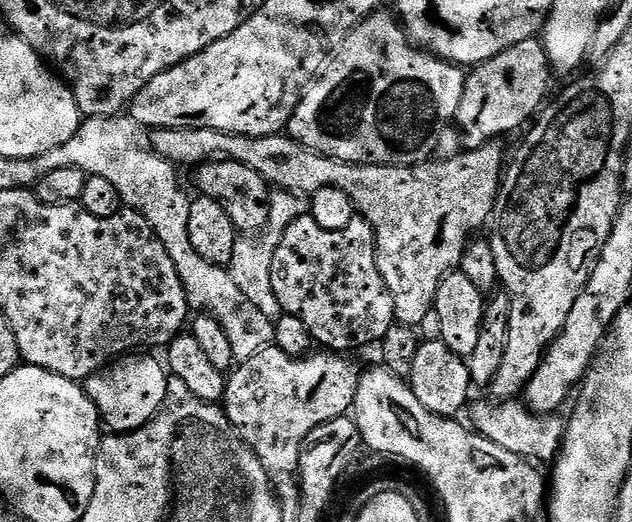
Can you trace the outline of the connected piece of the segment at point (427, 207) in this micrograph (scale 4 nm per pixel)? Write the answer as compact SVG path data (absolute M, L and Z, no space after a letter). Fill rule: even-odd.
M154 129L148 138L149 145L160 157L166 157L178 167L195 167L204 161L235 161L251 167L251 171L258 173L270 186L287 193L312 195L315 191L323 191L323 187L339 187L339 191L347 191L358 214L369 220L377 236L379 275L383 275L383 283L387 283L387 291L391 291L395 318L400 324L414 327L421 326L427 311L433 309L441 280L460 266L461 256L476 234L473 232L490 224L507 165L507 153L505 157L497 143L465 149L455 157L430 159L419 165L356 165L316 153L288 135L239 137L236 133L214 129Z

